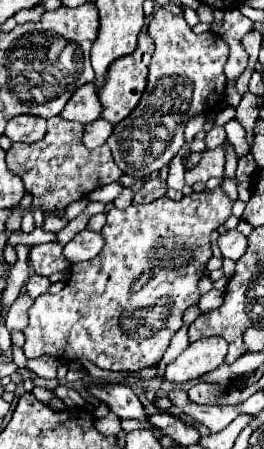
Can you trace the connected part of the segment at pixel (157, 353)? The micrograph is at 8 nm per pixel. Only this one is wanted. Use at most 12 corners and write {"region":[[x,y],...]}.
{"region":[[216,191],[112,207],[28,359],[140,371],[200,301]]}

